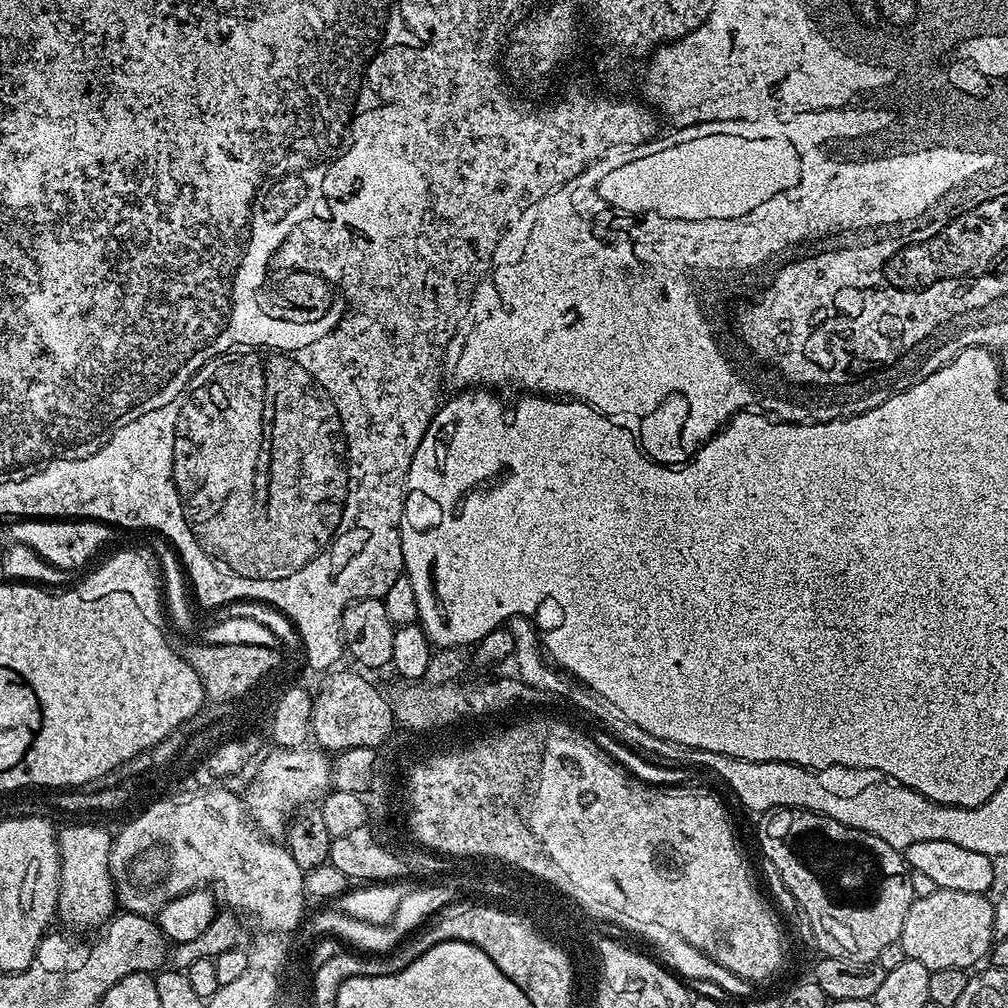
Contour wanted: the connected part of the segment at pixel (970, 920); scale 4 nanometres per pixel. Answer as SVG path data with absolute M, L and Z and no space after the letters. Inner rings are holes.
M937 888L929 897L915 897L910 906L910 914L906 914L906 922L902 922L902 934L899 944L905 957L914 962L922 962L929 972L947 970L951 967L972 970L977 967L980 959L991 953L994 943L993 901L983 892L967 892L966 890L950 890Z

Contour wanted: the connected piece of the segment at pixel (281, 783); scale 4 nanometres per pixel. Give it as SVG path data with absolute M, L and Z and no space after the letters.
M308 747L270 749L272 751L263 758L254 778L242 792L249 817L269 839L278 840L287 833L292 814L302 802L319 801L331 789L331 757L323 749Z

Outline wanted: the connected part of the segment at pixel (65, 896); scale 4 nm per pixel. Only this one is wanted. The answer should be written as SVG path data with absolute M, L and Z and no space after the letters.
M72 824L69 828L60 828L58 839L60 842L60 897L56 903L59 919L73 924L76 928L99 929L112 919L118 908L116 890L112 887L112 875L108 869L110 850L112 849L111 831L99 828L96 824Z

